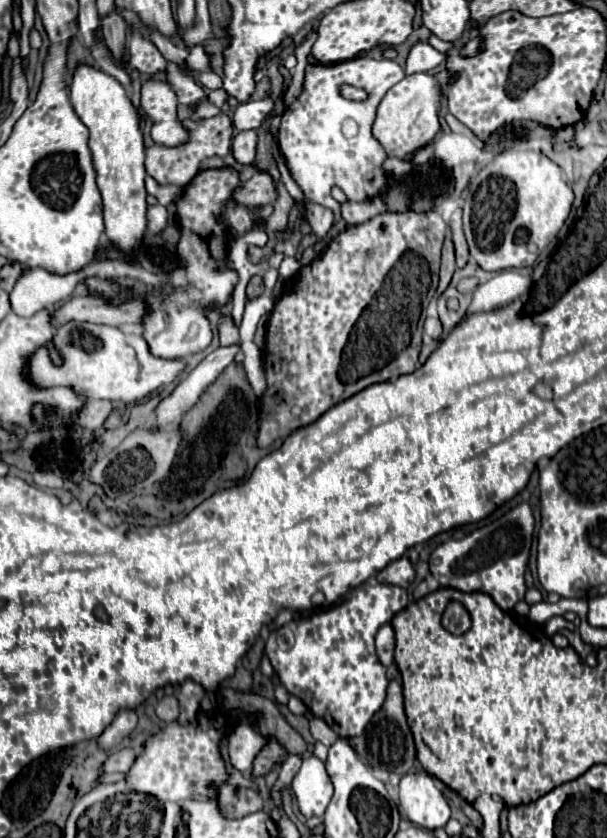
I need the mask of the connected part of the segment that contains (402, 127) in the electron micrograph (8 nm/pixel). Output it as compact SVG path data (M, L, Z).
M447 70L439 74L411 74L387 90L377 106L377 118L373 122L373 138L385 148L389 156L407 158L413 152L427 146L439 132L439 100L441 86L451 80Z

